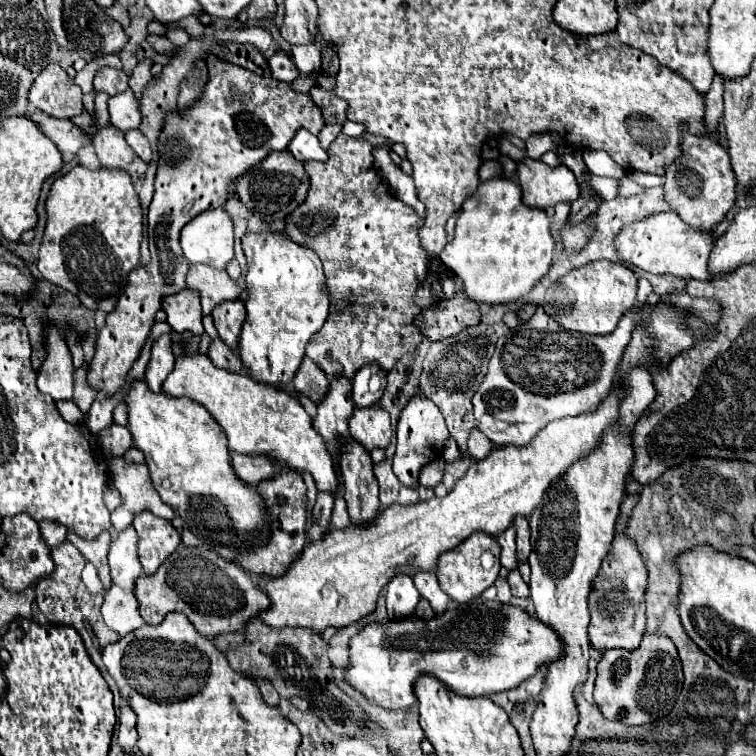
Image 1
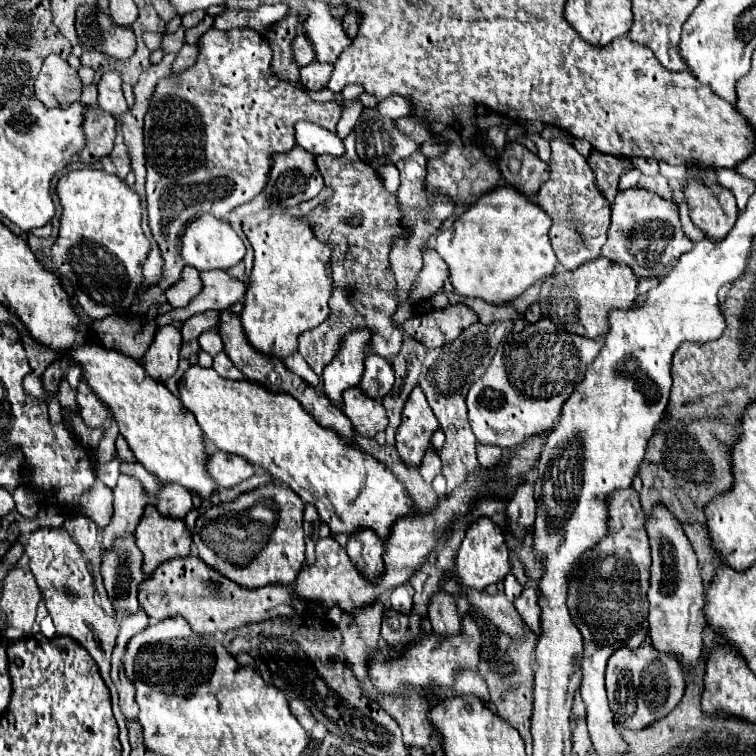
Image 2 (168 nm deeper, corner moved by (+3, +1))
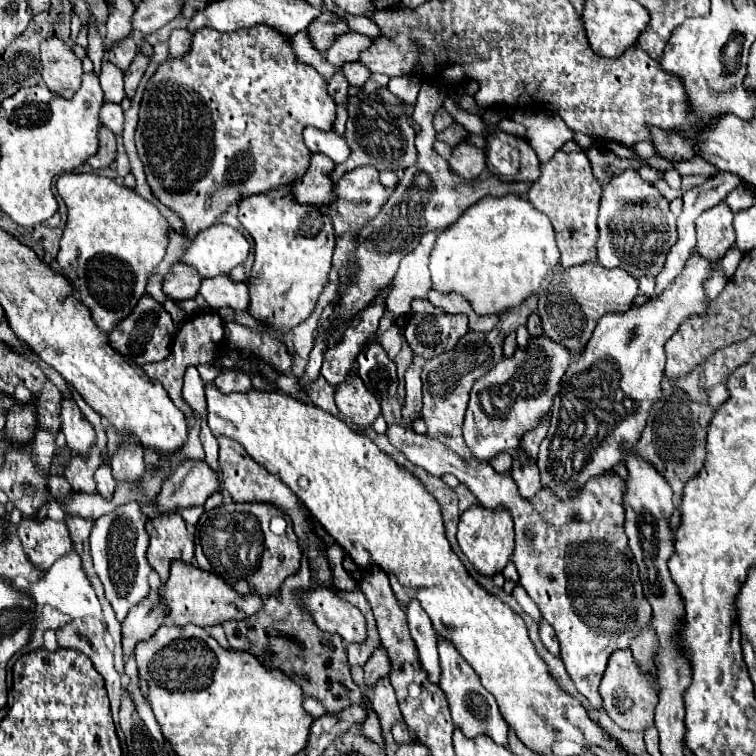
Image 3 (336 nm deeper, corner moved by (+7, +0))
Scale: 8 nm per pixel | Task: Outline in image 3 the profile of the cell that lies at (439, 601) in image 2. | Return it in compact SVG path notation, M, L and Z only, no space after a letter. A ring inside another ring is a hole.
M442 637L438 641L438 653L440 653L440 665L442 665L440 689L446 693L446 701L450 705L454 727L460 729L470 739L474 739L476 735L488 735L494 743L506 747L508 745L508 723L500 717L496 699L480 685L480 679L476 677L476 673L472 673L472 667L460 657L460 653L456 653L456 649L448 645L448 641L444 641Z

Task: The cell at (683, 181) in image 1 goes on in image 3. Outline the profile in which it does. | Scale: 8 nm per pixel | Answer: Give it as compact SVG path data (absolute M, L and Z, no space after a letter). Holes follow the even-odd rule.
M720 203L714 209L706 211L696 221L696 235L698 243L694 247L694 253L712 263L718 263L736 241L730 207L726 203Z

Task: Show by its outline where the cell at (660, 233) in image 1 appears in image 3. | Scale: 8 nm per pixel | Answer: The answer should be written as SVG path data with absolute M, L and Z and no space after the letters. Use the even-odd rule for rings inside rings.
M626 169L618 177L612 177L612 181L608 181L608 185L604 185L602 199L600 199L600 213L598 213L600 237L596 241L598 263L606 269L622 267L636 279L640 279L642 275L648 275L648 273L656 275L666 261L666 253L668 253L670 245L674 245L674 243L670 243L672 241L670 237L638 237L636 233L640 229L642 231L674 231L670 227L670 223L666 223L664 219L660 221L660 207L668 207L668 201L664 197L660 197L658 189L652 183L646 183L638 175L638 171ZM648 201L652 201L652 203L648 203ZM654 221L658 221L660 225L656 227Z

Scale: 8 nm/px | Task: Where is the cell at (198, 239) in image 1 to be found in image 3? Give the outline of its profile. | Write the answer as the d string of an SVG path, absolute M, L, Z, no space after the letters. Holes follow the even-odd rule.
M216 223L198 231L182 255L182 261L192 265L202 279L228 275L236 265L242 265L250 253L248 239L234 227Z

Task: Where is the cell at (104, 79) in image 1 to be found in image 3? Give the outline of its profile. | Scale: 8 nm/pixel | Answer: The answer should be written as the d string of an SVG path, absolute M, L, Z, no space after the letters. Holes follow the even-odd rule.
M104 103L100 109L100 121L104 127L108 127L114 135L122 133L122 125L124 125L124 115L122 115L122 107L116 103Z

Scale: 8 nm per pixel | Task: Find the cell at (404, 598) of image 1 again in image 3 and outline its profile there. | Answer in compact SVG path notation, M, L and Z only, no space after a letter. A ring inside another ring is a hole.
M418 601L408 603L404 607L408 617L408 629L418 649L418 659L422 669L428 673L428 681L440 685L440 661L438 661L438 635L432 629L432 621L428 621L424 609L420 609Z

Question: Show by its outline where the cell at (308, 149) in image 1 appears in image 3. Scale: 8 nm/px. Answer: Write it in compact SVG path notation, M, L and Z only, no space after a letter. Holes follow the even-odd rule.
M308 127L304 129L304 141L312 153L324 153L338 165L344 163L350 155L344 137L336 135L334 131L320 131L316 127Z

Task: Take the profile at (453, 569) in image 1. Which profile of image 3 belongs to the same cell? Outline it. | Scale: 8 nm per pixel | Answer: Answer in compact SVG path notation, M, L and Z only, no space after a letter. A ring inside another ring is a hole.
M482 505L468 507L458 525L458 543L464 555L474 563L474 567L484 575L500 573L510 561L514 549L514 523L508 509L484 509Z

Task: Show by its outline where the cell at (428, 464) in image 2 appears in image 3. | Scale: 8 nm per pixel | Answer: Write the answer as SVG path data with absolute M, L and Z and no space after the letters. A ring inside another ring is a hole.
M390 425L386 437L414 465L426 469L430 475L456 475L484 507L494 509L502 505L512 511L516 529L512 561L518 567L520 585L554 627L562 661L578 691L594 707L602 707L598 685L608 657L616 649L626 649L630 639L636 637L652 617L652 607L642 593L638 565L634 563L624 533L624 481L612 473L612 481L604 481L604 489L584 489L584 493L572 501L560 501L552 497L548 489L540 489L532 501L524 501L512 475L496 473L488 461L464 461L444 443L402 425Z

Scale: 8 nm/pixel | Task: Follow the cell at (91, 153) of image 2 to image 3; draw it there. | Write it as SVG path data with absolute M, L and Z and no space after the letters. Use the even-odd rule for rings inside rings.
M102 127L100 129L100 149L94 157L88 159L88 163L94 169L100 169L100 167L108 167L114 159L116 159L116 137L112 131Z

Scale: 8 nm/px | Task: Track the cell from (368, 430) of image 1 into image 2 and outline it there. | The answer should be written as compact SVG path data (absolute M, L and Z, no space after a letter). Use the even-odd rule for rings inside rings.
M360 388L344 392L344 414L354 424L354 430L366 438L374 438L388 426L388 416L382 402L368 398Z

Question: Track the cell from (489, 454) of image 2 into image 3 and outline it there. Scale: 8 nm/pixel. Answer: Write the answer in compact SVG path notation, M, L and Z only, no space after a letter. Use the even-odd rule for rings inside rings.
M500 453L500 455L496 455L490 463L492 463L492 467L494 467L498 473L506 473L506 471L510 471L510 467L512 467L512 457L510 457L508 453Z

